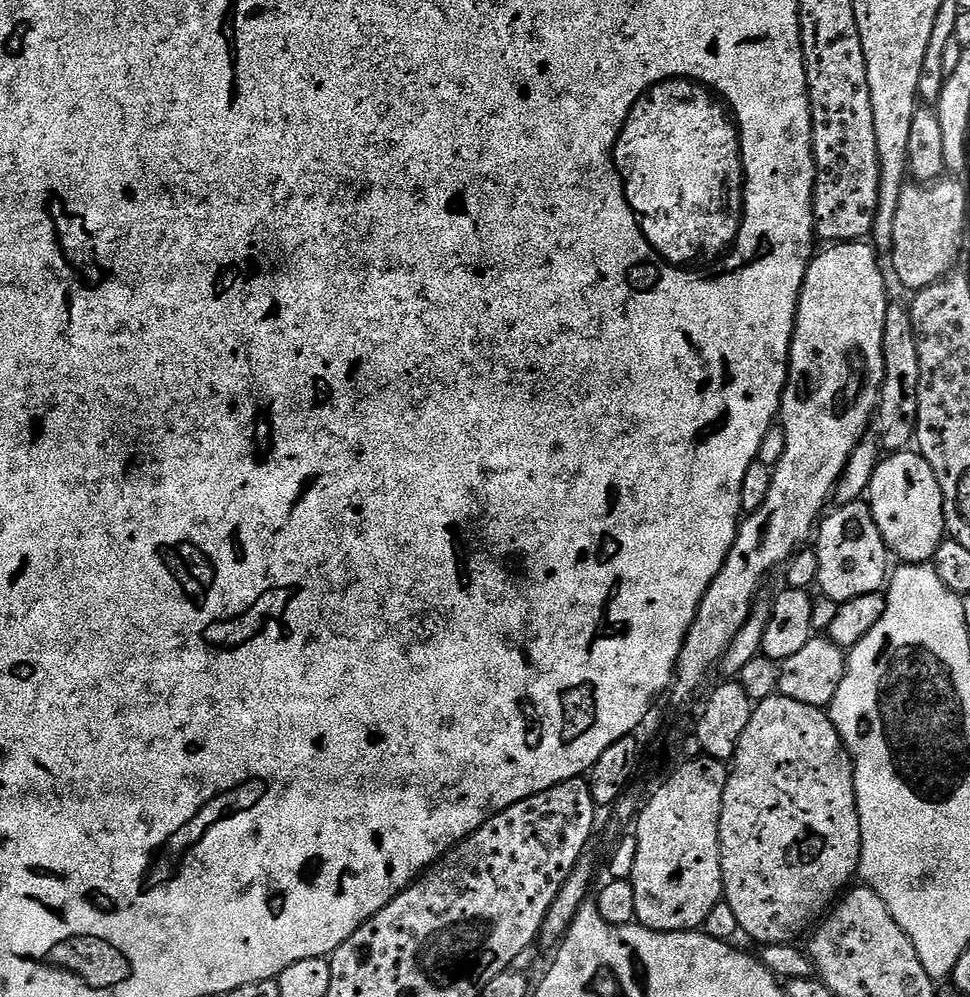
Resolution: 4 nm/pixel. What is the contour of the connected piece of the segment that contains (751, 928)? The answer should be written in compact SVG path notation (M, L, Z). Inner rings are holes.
M779 694L759 701L752 709L750 722L738 742L736 755L730 761L728 785L726 794L722 798L722 814L720 815L720 865L724 882L722 899L730 906L730 910L734 910L740 932L748 935L752 940L757 940L760 946L792 944L795 936L802 935L804 931L807 933L833 907L834 901L845 891L844 884L853 883L852 876L854 880L860 867L861 842L862 834L856 805L852 758L848 755L848 749L845 748L827 711L823 708L806 706L806 702L794 702L794 698L786 698Z

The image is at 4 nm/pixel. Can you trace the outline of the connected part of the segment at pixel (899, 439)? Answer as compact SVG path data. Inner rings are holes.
M889 303L882 330L882 358L884 380L880 383L880 403L874 428L880 431L881 447L893 453L907 449L915 441L918 422L918 378L922 378L922 366L918 366L918 342L914 338L912 310L907 303Z

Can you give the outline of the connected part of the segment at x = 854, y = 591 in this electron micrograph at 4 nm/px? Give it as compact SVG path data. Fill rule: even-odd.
M863 499L855 500L853 504L839 505L835 510L837 512L829 511L819 521L814 536L818 558L816 584L823 595L841 605L854 598L862 598L862 594L874 594L885 587L890 576L890 553L874 522L872 507Z

